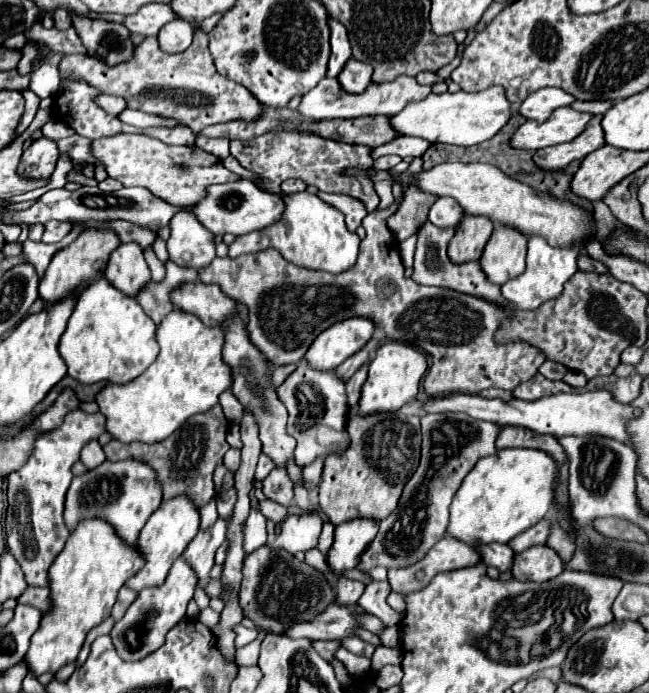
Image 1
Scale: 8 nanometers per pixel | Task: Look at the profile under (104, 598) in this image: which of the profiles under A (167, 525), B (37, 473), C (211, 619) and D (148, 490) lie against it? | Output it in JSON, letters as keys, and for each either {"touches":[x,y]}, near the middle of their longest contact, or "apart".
{"A":{"touches":[141,567]},"B":{"touches":[54,559]},"C":"apart","D":{"touches":[110,525]}}

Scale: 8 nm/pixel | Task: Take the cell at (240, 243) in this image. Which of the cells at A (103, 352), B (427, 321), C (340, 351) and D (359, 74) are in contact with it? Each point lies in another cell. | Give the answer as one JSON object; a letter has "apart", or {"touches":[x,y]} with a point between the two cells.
{"A":"apart","B":{"touches":[299,265]},"C":"apart","D":"apart"}

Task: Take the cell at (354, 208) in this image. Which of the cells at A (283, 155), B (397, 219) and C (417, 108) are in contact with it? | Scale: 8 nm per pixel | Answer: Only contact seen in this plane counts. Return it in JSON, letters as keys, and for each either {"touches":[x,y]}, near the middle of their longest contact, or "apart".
{"A":{"touches":[347,195]},"B":"apart","C":"apart"}

